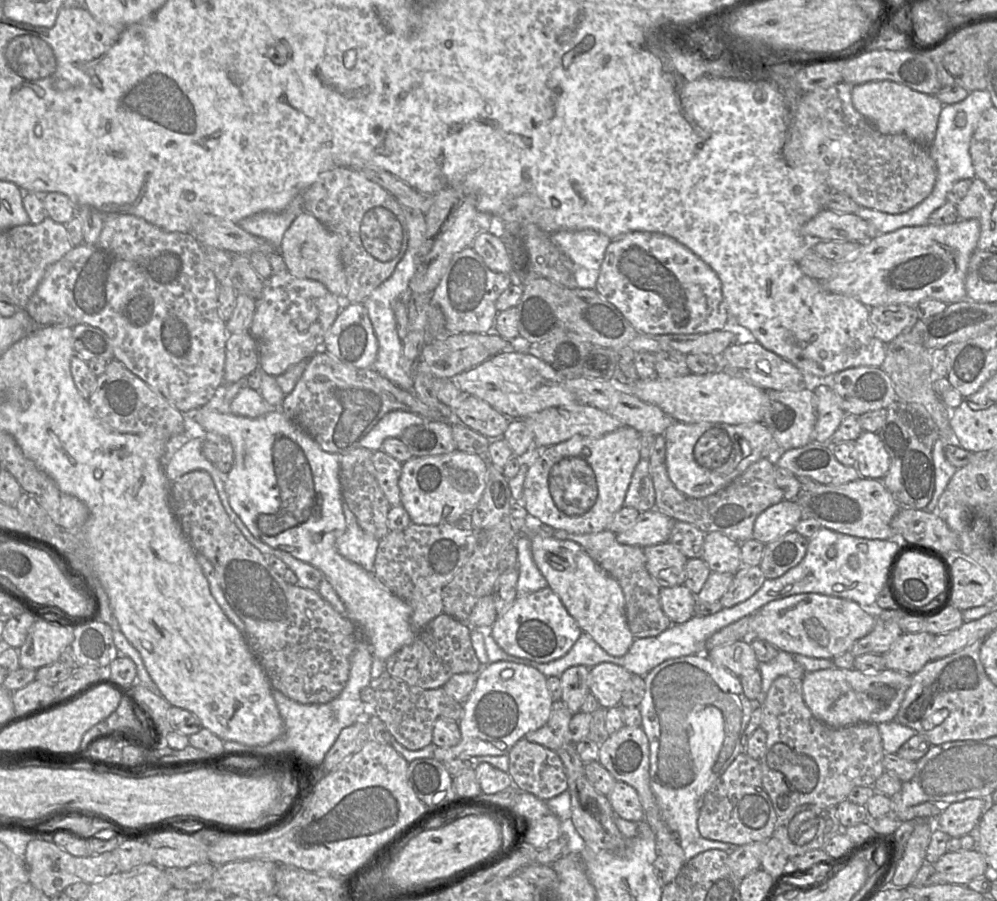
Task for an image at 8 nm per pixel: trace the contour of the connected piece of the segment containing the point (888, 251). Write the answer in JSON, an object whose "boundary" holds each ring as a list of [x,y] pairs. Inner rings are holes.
{"boundary":[[[972,218],[952,224],[906,226],[876,234],[861,242],[850,257],[833,262],[832,275],[823,287],[833,293],[854,297],[873,308],[882,305],[917,306],[926,299],[952,304],[967,298],[965,279],[971,254],[980,236],[980,222]]]}

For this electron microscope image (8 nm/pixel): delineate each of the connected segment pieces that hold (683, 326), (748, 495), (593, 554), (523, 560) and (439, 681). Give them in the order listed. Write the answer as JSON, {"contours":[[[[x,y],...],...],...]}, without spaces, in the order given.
{"contours":[[[[635,231],[611,240],[595,290],[644,334],[740,332],[728,312],[717,274],[691,250],[664,234]]],[[[664,434],[656,436],[649,464],[655,490],[655,509],[675,521],[692,524],[705,534],[720,532],[741,544],[752,538],[757,516],[768,507],[784,500],[783,492],[777,486],[775,480],[776,466],[774,458],[763,458],[751,464],[726,487],[704,498],[692,498],[682,493],[670,480],[666,466],[666,440]]],[[[527,514],[523,520],[522,527],[536,531],[542,536],[553,536],[559,540],[570,540],[578,543],[603,570],[613,577],[622,588],[626,622],[634,638],[657,636],[672,625],[671,620],[661,607],[659,595],[661,587],[647,571],[643,548],[619,543],[616,534],[609,530],[587,534],[572,534],[564,530],[555,530],[530,514]]],[[[518,535],[515,540],[518,552],[517,596],[527,595],[548,587],[548,582],[537,568],[531,549],[531,541],[525,535]]],[[[442,612],[417,633],[414,641],[386,660],[391,677],[423,689],[443,687],[457,673],[479,673],[483,665],[472,646],[471,629],[462,621]]]]}

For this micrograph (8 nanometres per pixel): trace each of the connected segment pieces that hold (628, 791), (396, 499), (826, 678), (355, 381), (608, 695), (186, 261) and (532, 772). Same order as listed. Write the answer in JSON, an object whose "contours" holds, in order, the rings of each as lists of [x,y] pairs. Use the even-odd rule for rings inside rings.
{"contours":[[[[617,781],[613,790],[607,795],[616,815],[635,822],[645,819],[645,813],[635,788]]],[[[382,450],[373,452],[372,461],[379,487],[387,498],[390,507],[401,505],[398,481],[403,463]]],[[[834,667],[807,672],[802,678],[803,699],[816,719],[833,728],[856,723],[890,722],[898,713],[911,684],[911,676],[890,669],[879,673],[864,673],[856,669]]],[[[320,349],[308,360],[297,384],[284,396],[279,410],[311,436],[322,450],[343,455],[360,446],[360,441],[390,411],[415,413],[426,421],[445,421],[436,408],[429,408],[412,391],[405,391],[373,368],[344,365]]],[[[602,662],[590,668],[589,690],[605,708],[620,705],[627,682],[633,674],[624,667]]],[[[107,213],[104,214],[104,224],[98,240],[94,244],[83,242],[74,246],[59,261],[51,264],[36,291],[30,297],[25,310],[39,326],[53,325],[73,328],[78,324],[88,324],[101,329],[111,339],[114,359],[123,363],[127,369],[160,393],[171,405],[187,414],[204,406],[214,396],[217,388],[223,384],[228,331],[218,311],[218,289],[219,282],[208,266],[204,247],[193,232],[168,232],[134,215]]],[[[523,737],[516,742],[508,755],[508,773],[519,790],[527,791],[547,801],[568,789],[569,778],[556,750],[531,742]]]]}

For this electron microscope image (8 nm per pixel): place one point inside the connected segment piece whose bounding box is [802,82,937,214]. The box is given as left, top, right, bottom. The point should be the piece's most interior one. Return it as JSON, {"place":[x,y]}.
{"place":[892,173]}

